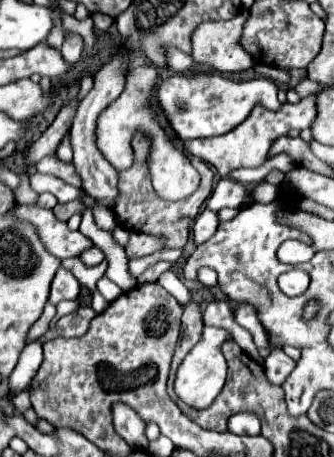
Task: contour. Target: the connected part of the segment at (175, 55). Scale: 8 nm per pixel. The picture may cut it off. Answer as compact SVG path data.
M175 47L166 48L167 66L177 73L189 73L193 69L191 55L186 55Z

